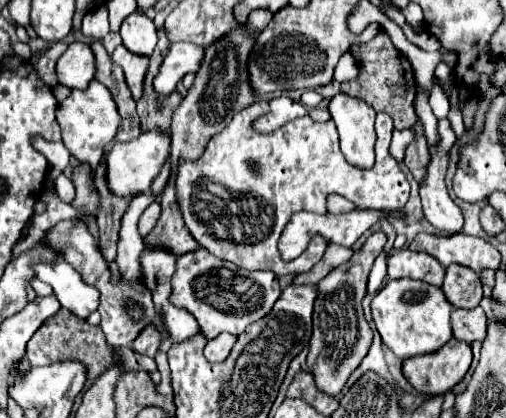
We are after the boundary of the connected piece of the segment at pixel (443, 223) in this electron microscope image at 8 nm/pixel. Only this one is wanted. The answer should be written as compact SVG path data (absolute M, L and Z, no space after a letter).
M449 118L439 120L439 136L441 142L437 148L431 148L431 162L427 166L427 178L421 186L421 202L425 218L447 234L459 234L463 228L461 208L449 198L445 186L445 170L447 170L447 152L455 142L455 132L451 128Z

